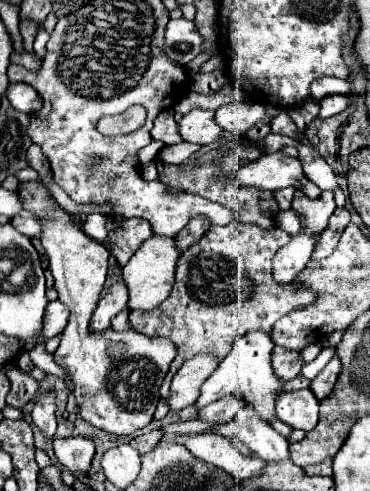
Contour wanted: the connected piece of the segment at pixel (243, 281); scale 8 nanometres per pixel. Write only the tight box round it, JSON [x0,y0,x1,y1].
[130,225,316,397]

